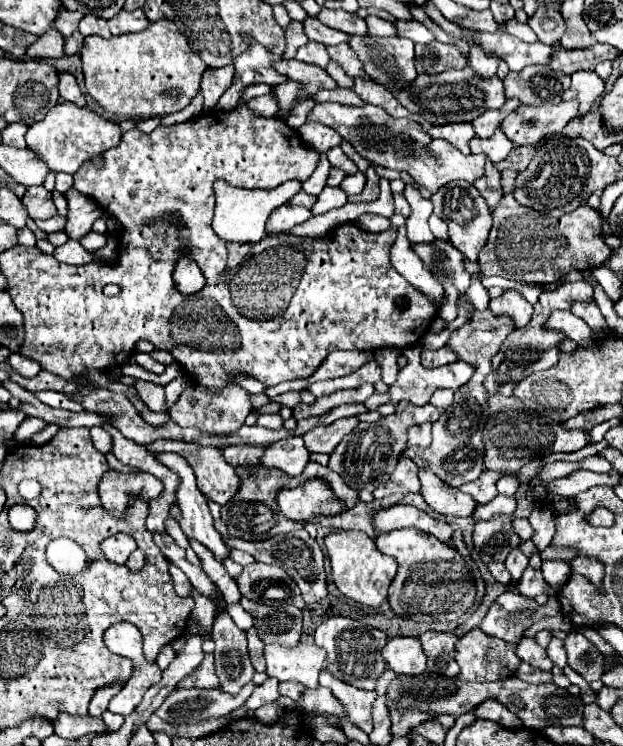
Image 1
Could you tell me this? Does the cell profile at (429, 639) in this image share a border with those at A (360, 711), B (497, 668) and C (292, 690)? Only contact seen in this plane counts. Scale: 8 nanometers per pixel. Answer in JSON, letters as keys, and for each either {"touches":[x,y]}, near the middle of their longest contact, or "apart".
{"A":"apart","B":{"touches":[455,658]},"C":"apart"}

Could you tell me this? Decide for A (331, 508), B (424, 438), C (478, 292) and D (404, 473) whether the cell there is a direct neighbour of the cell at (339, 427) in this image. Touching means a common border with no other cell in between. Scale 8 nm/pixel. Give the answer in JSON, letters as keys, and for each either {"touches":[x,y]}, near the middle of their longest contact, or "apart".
{"A":"apart","B":"apart","C":"apart","D":"apart"}

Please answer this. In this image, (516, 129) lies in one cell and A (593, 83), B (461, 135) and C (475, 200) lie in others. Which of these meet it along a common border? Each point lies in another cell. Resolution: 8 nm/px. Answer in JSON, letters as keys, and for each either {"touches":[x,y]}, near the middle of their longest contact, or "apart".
{"A":{"touches":[577,101]},"B":"apart","C":"apart"}

